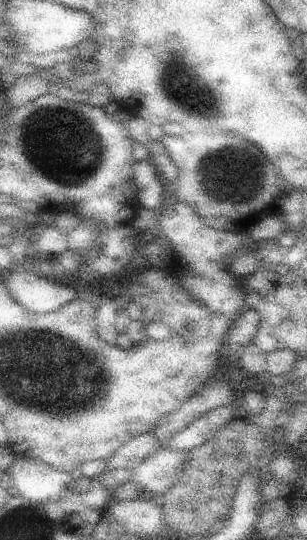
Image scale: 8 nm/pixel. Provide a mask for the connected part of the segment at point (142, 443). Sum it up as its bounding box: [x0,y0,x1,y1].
[105,434,159,472]

